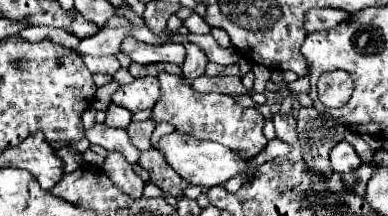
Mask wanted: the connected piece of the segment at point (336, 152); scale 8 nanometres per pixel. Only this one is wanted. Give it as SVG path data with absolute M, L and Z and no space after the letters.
M342 140L330 150L330 164L332 164L334 170L348 174L348 172L354 172L362 164L362 160L356 154L356 150L348 142Z

